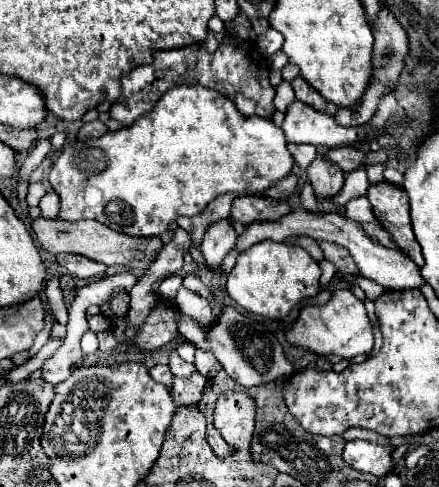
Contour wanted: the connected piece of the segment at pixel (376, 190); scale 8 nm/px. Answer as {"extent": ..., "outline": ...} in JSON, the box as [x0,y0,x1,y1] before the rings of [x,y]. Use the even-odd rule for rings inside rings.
{"extent":[365,182,423,266],"outline":[[[381,182],[381,184],[371,184],[365,196],[373,206],[375,218],[393,236],[399,250],[407,254],[417,266],[423,266],[421,246],[413,236],[413,228],[409,220],[407,192],[389,182]]]}

